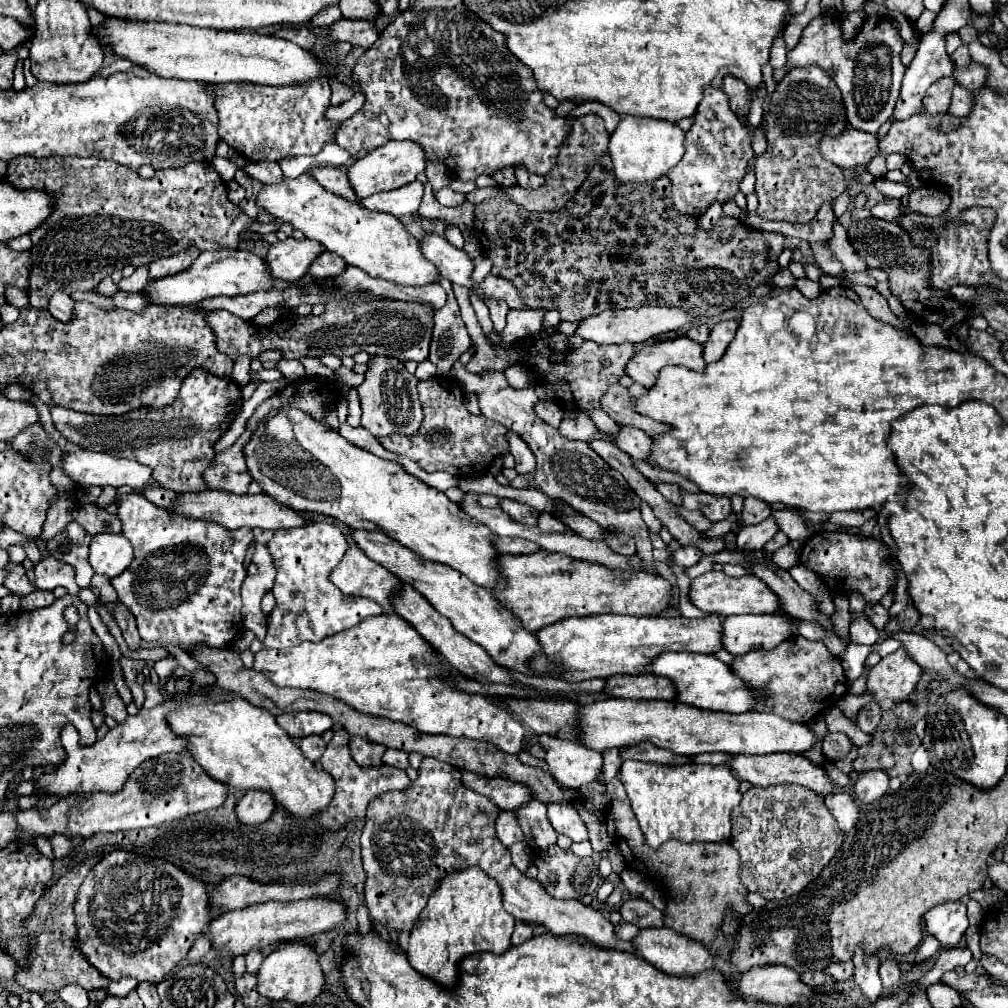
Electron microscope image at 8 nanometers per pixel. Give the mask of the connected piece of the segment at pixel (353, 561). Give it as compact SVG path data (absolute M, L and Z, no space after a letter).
M354 544L344 554L342 562L332 570L330 580L346 594L358 594L372 598L386 612L392 610L392 596L400 590L402 580L392 576L386 568L372 562L360 548Z

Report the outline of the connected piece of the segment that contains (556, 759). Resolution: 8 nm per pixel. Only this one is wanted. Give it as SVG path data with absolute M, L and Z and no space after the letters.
M542 734L538 744L546 752L548 772L556 782L568 788L580 788L590 784L602 768L602 754L576 742L556 740L554 736Z

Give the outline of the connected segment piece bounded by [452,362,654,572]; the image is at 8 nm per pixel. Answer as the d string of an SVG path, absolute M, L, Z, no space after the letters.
M460 362L452 366L456 382L466 388L466 392L474 392L480 402L480 410L488 420L504 424L510 432L520 434L520 438L530 446L536 456L536 476L534 486L540 488L550 498L560 498L570 504L580 514L588 516L590 520L598 522L608 532L624 532L636 540L638 556L648 564L646 570L652 572L654 558L652 558L652 542L648 536L648 528L640 514L640 496L628 486L624 476L608 466L588 442L568 440L560 434L558 428L548 426L544 420L538 418L534 412L534 402L538 402L536 386L528 386L522 390L514 390L508 386L502 372L484 372L482 376L470 374Z

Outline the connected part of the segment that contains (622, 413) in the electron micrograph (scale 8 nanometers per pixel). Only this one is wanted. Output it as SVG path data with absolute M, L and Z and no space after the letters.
M612 384L612 388L608 388L608 392L602 396L602 410L618 424L626 424L626 426L634 426L644 430L648 436L660 436L666 432L672 432L674 428L670 424L662 424L656 422L644 414L638 414L634 410L636 406L636 398L622 386L622 384Z

